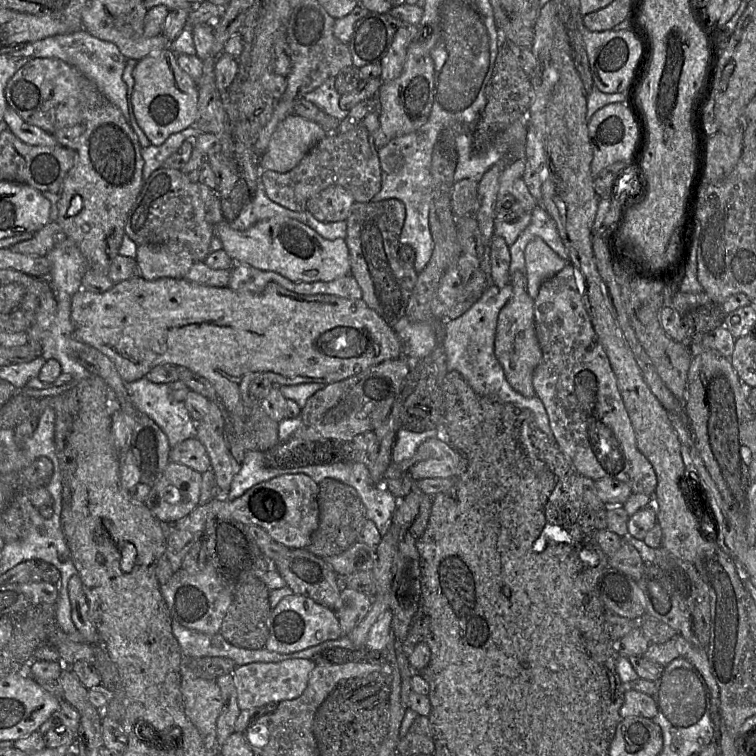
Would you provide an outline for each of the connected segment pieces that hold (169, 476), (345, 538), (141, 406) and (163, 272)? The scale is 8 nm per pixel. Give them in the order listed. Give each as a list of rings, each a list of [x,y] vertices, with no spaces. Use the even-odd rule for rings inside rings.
[[[170,461],[145,504],[160,522],[175,523],[198,506],[201,480],[200,472]]]
[[[333,478],[323,479],[318,486],[319,525],[306,549],[324,559],[342,553],[357,542],[357,537],[368,518],[366,508],[353,487]]]
[[[142,377],[136,381],[125,383],[128,397],[140,412],[151,418],[167,436],[170,448],[182,441],[196,437],[197,423],[191,418],[184,401],[176,401],[170,394],[169,384],[159,384]]]
[[[177,241],[161,245],[137,245],[136,262],[140,277],[152,281],[159,278],[182,279],[195,263],[188,248]]]

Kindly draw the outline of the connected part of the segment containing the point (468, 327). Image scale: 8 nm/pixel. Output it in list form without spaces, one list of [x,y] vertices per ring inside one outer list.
[[[511,281],[503,288],[499,288],[495,284],[490,283],[483,296],[463,315],[444,322],[444,350],[447,371],[459,372],[478,395],[494,397],[501,402],[514,403],[531,410],[540,430],[551,440],[555,440],[546,408],[541,399],[538,396],[525,397],[517,392],[506,379],[504,370],[495,355],[495,336],[498,316],[501,309],[510,300],[512,294],[513,286]]]

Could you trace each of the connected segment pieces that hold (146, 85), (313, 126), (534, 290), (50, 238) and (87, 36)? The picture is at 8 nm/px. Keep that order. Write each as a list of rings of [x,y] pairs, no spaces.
[[[170,47],[138,60],[133,77],[132,104],[135,118],[152,145],[160,145],[171,134],[194,124],[198,118],[197,83],[181,69],[177,54]]]
[[[292,114],[273,133],[267,150],[259,158],[259,167],[262,171],[289,172],[327,135],[317,123]]]
[[[541,238],[531,240],[525,249],[527,270],[527,290],[531,298],[536,299],[541,285],[558,272],[569,260],[562,259]]]
[[[49,222],[35,232],[29,240],[17,243],[10,248],[18,253],[45,256],[56,245],[67,239],[67,235],[57,222]]]
[[[81,29],[35,41],[32,48],[43,48],[40,52],[45,52],[48,57],[61,59],[75,67],[95,83],[105,98],[118,107],[129,122],[127,85],[122,78],[128,58],[121,53],[115,43],[94,37],[88,31]]]

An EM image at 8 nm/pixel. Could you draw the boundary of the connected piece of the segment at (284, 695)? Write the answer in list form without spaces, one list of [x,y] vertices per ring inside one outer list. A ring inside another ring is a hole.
[[[289,659],[273,663],[250,663],[233,672],[238,706],[241,710],[298,698],[305,691],[316,664],[312,659]]]

